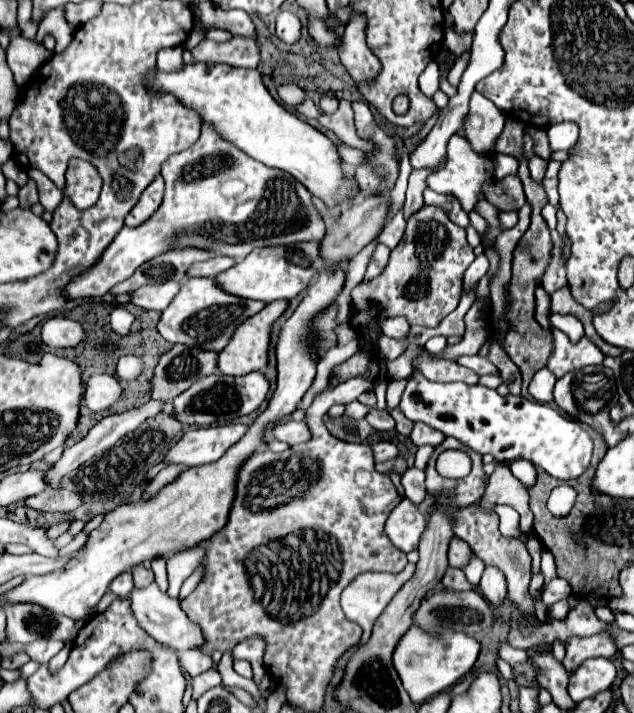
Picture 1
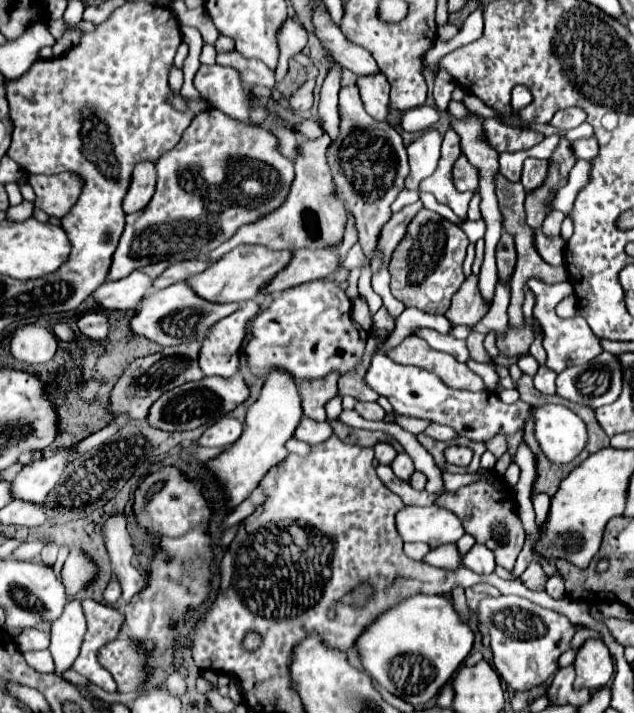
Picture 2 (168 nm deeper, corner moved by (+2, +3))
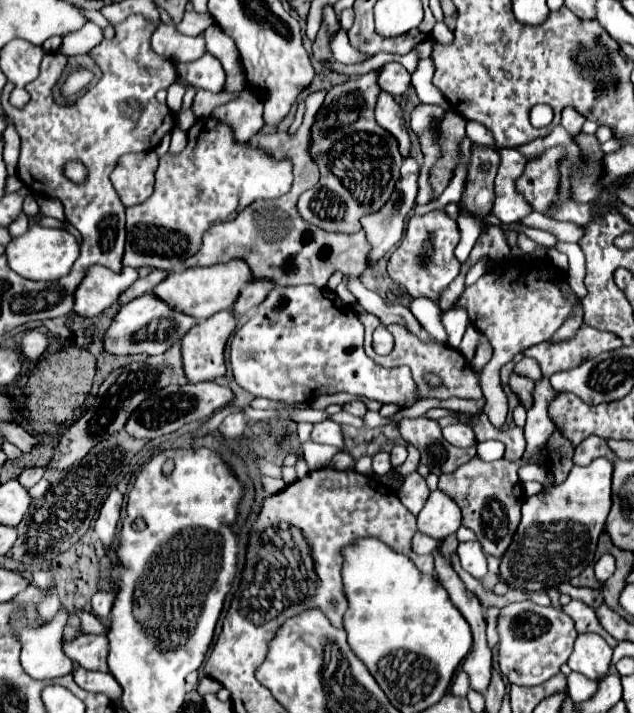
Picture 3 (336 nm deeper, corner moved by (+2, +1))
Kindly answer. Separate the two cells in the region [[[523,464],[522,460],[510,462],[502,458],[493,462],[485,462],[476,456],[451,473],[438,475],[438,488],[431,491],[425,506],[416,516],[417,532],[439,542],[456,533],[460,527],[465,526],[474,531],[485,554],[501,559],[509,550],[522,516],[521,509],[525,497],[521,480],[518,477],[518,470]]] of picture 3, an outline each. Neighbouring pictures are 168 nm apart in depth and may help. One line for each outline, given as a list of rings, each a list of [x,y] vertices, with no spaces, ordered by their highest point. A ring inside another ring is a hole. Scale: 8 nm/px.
[[[476,456],[451,473],[438,475],[438,489],[459,507],[462,526],[473,530],[485,554],[497,559],[509,550],[521,520],[525,497],[518,470],[523,464],[522,460],[510,462],[502,458],[485,462]]]
[[[438,488],[431,491],[425,506],[416,516],[417,532],[437,542],[456,533],[462,527],[462,514],[455,501]]]

